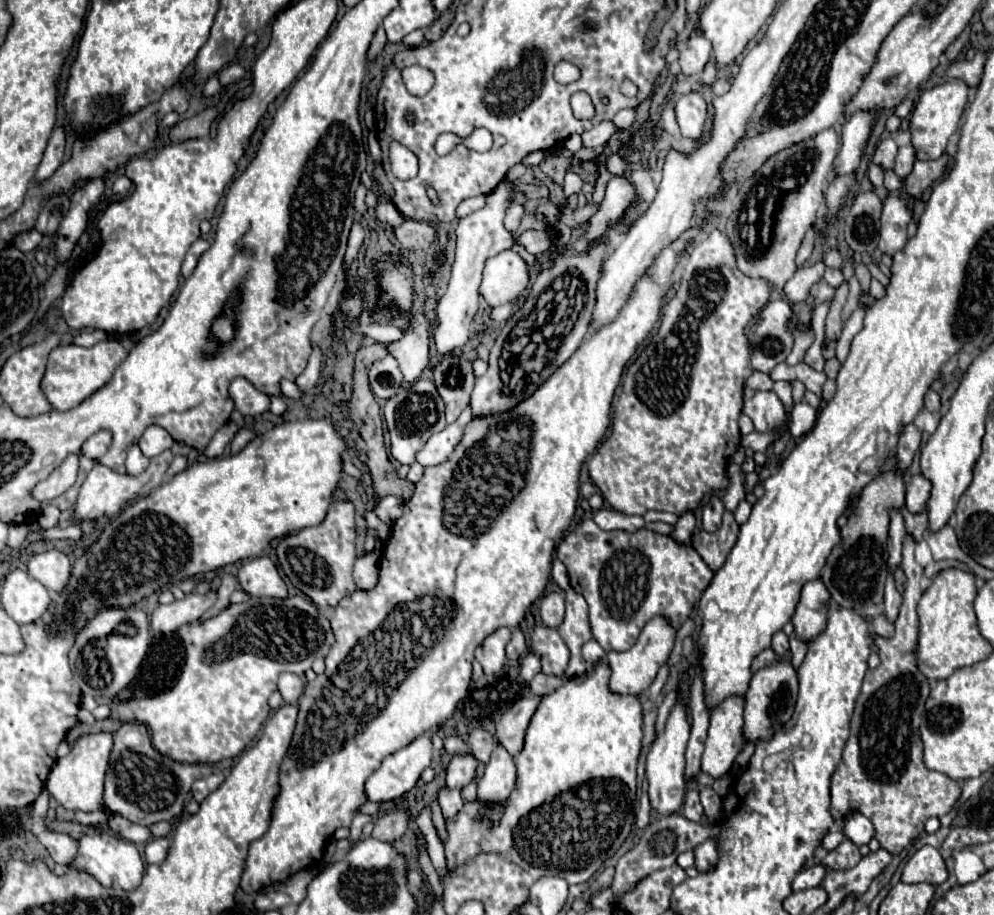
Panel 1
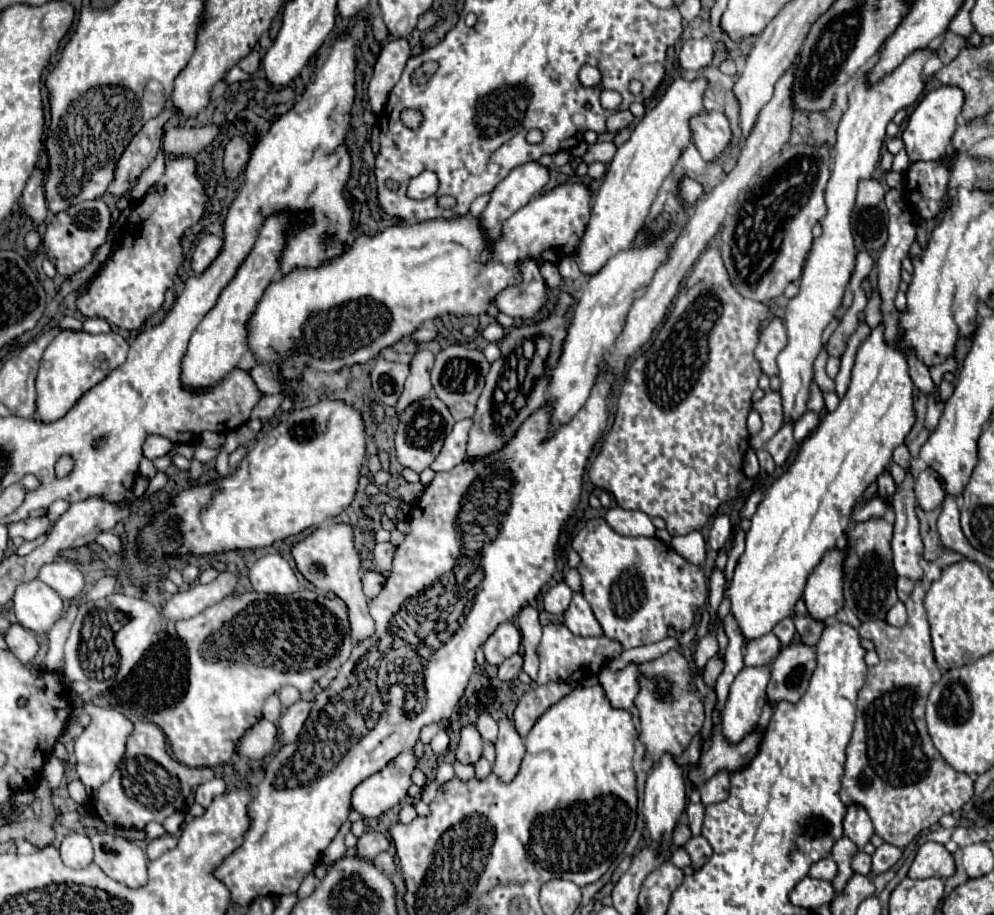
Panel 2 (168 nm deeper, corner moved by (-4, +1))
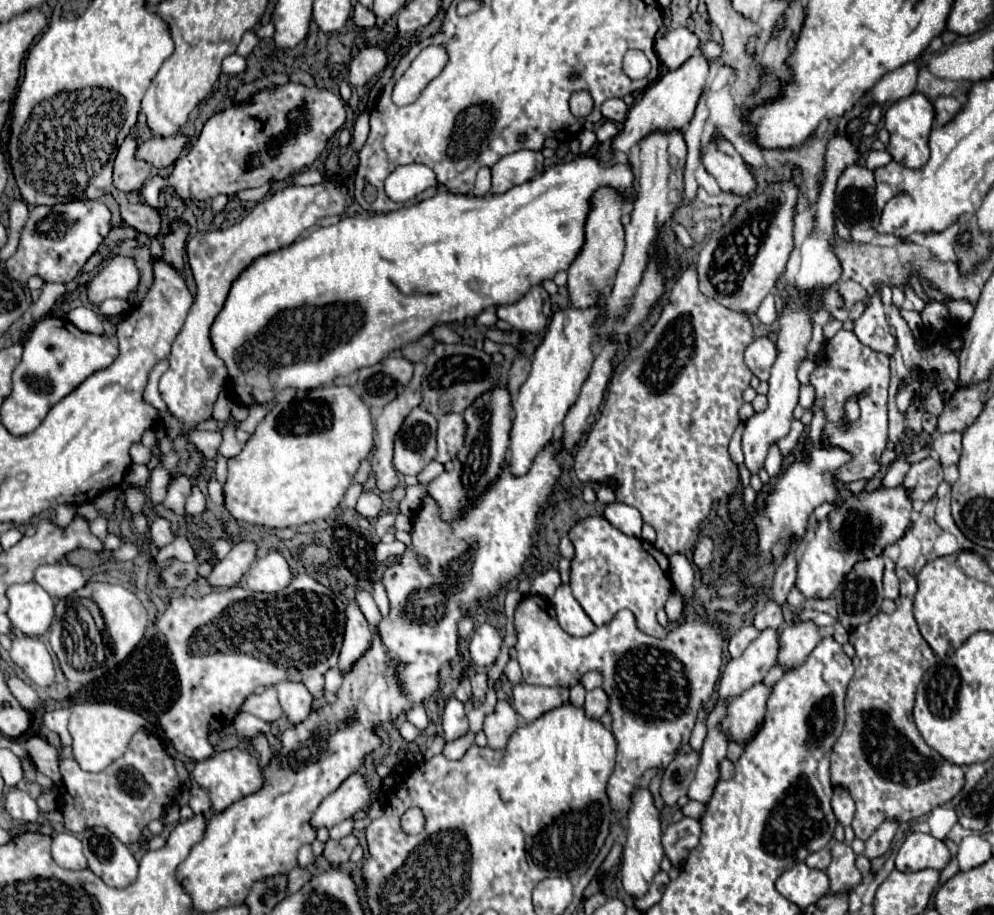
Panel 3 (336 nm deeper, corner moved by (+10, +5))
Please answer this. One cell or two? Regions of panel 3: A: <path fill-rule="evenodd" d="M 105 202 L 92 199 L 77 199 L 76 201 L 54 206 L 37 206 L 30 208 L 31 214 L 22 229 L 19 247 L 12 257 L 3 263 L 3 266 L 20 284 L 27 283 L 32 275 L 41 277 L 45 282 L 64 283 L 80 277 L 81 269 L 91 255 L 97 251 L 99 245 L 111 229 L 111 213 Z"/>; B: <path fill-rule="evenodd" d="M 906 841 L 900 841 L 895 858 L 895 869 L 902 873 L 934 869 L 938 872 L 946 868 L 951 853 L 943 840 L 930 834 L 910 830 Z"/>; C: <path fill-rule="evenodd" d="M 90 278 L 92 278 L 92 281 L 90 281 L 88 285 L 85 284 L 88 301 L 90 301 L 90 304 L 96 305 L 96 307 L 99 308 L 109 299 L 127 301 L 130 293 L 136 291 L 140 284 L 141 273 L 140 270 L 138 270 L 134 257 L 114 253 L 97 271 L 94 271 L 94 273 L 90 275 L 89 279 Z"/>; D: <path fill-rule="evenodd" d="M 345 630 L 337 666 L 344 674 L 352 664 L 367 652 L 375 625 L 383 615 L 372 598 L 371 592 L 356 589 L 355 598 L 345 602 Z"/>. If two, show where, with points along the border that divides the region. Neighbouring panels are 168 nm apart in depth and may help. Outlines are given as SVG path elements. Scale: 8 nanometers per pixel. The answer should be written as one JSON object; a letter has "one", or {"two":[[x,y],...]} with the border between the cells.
{"A":"one","B":"one","C":"one","D":{"two":[[355,598],[359,610],[373,629]]}}

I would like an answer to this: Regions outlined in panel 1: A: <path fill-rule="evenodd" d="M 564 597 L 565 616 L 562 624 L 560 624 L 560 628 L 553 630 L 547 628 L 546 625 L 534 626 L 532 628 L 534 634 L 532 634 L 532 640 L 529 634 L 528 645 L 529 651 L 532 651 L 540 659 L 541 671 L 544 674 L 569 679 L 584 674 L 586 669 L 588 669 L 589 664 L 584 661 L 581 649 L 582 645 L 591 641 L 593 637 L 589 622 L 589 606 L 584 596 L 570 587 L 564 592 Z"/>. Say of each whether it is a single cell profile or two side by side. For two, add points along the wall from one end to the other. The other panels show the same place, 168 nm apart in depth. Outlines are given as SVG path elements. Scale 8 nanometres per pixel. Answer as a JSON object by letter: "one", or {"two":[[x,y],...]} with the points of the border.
{"A":{"two":[[557,630],[569,651],[565,676]]}}

